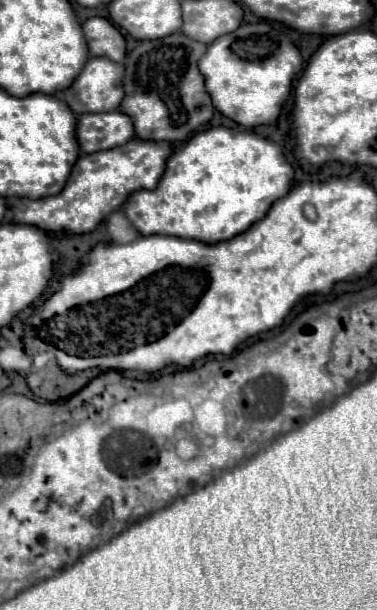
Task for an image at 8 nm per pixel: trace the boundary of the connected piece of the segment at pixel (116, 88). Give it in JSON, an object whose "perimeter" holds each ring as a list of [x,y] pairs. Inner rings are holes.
{"perimeter":[[[90,58],[62,98],[78,116],[116,110],[124,98],[122,74],[124,64],[110,62],[110,58]]]}

